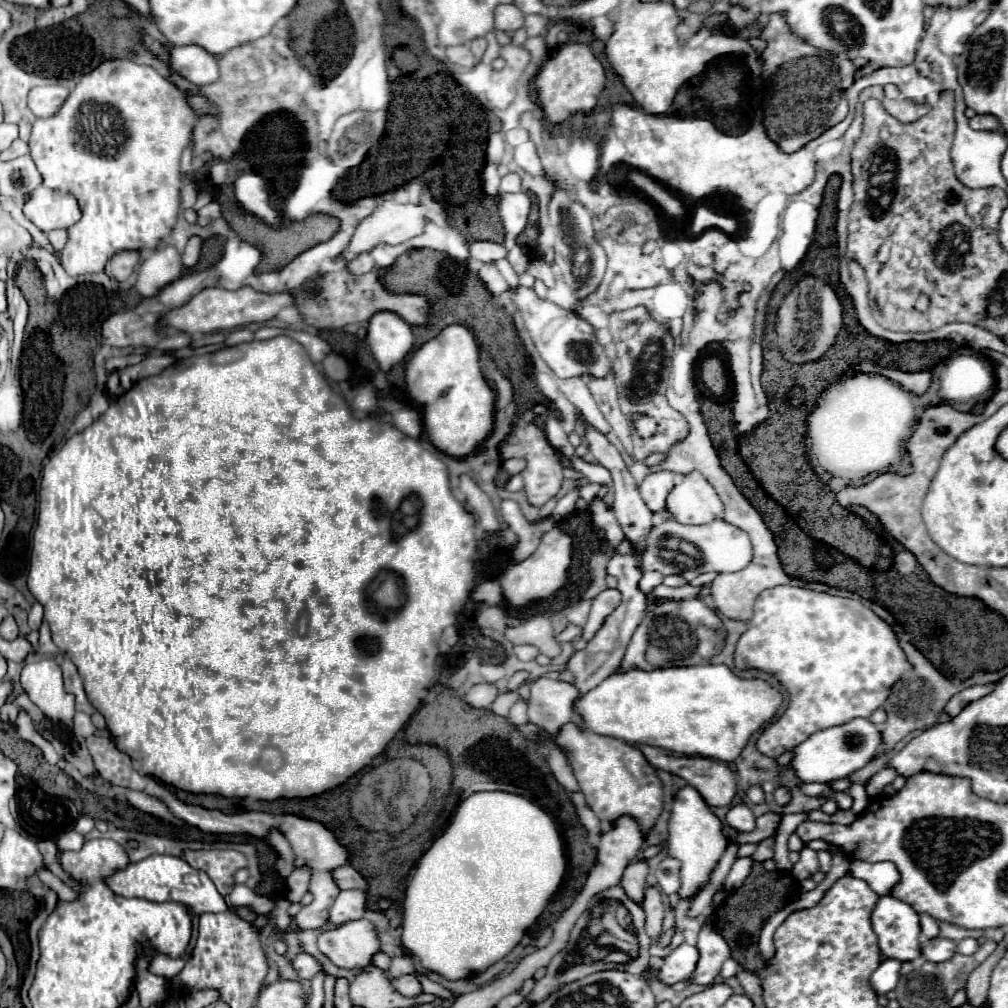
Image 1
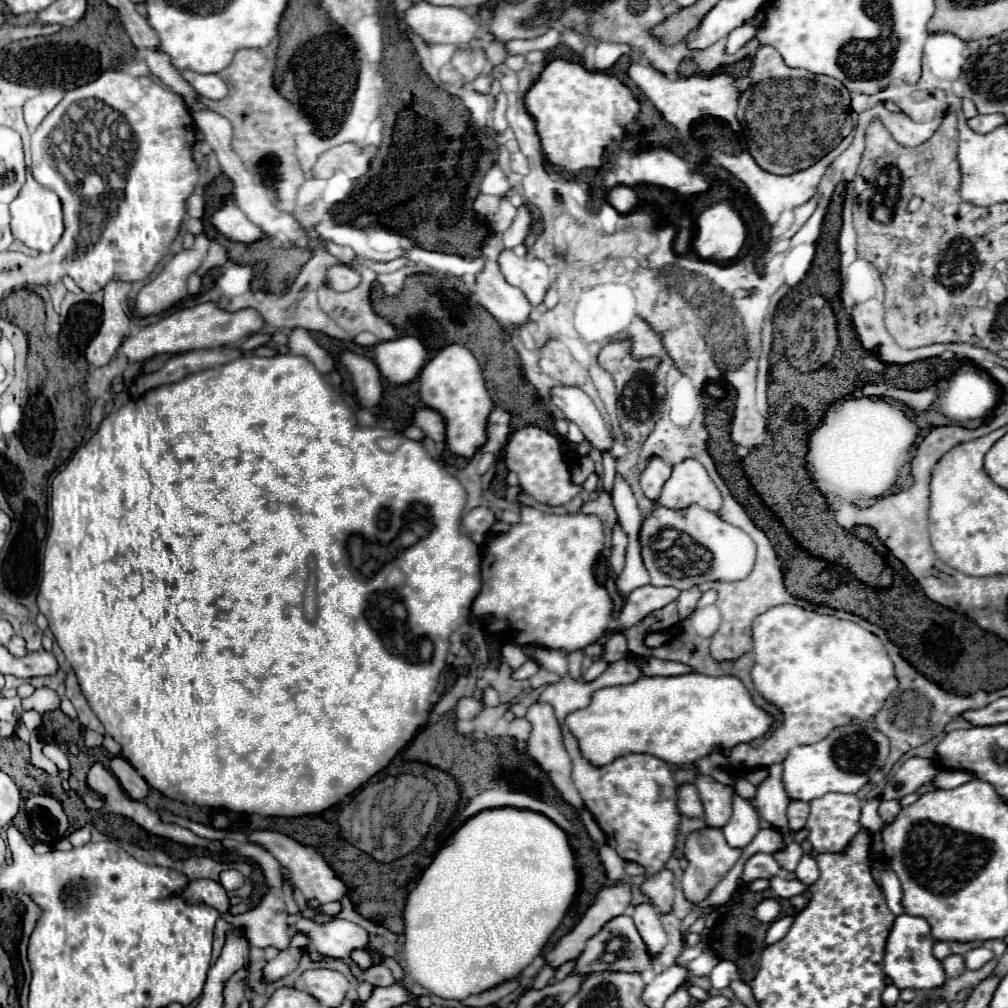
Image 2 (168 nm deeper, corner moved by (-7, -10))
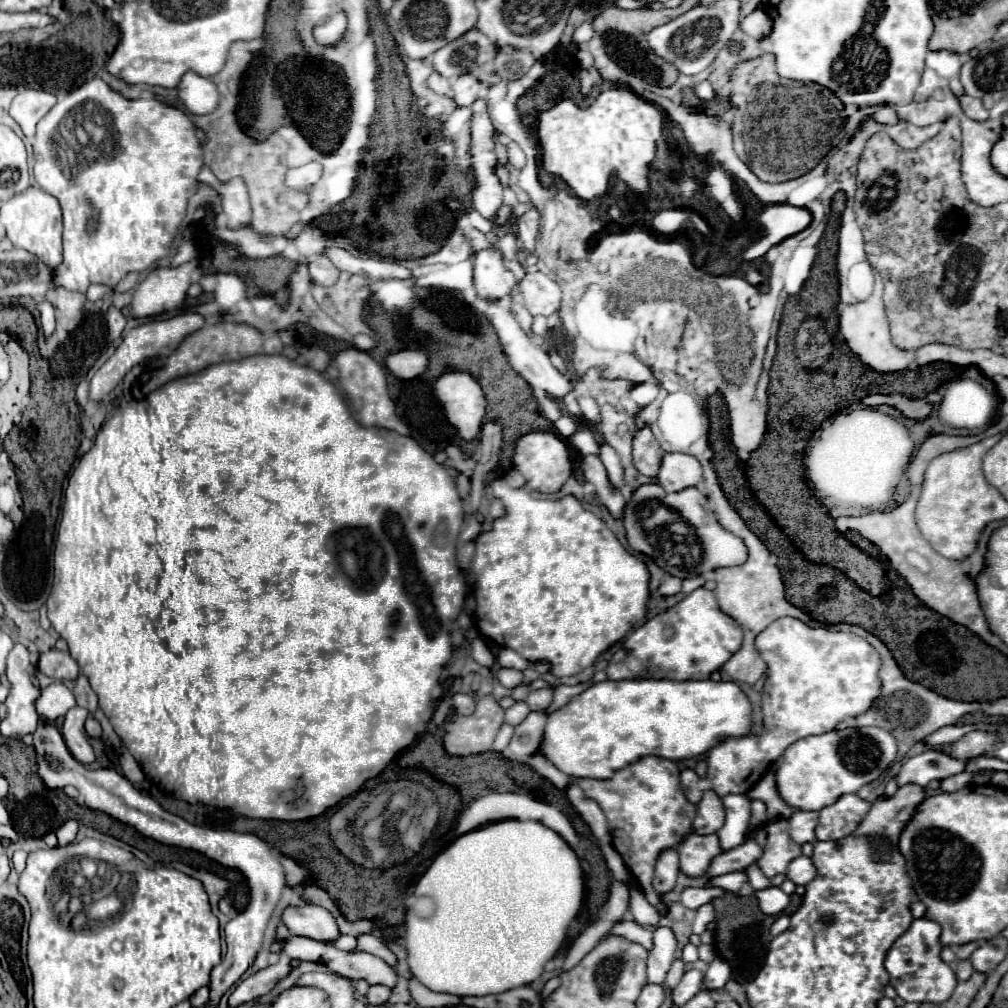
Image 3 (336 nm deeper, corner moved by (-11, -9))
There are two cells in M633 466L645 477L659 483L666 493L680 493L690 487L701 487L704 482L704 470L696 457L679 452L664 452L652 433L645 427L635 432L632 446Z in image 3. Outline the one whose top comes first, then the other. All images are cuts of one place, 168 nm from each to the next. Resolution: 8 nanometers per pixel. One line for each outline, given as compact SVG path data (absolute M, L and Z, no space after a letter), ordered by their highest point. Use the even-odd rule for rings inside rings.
M645 427L635 432L632 446L633 466L645 477L650 477L653 481L657 478L657 473L661 467L664 449L652 433L652 429Z
M664 452L663 460L657 478L653 480L659 483L666 493L680 493L690 487L701 487L704 482L704 470L696 457L679 452Z

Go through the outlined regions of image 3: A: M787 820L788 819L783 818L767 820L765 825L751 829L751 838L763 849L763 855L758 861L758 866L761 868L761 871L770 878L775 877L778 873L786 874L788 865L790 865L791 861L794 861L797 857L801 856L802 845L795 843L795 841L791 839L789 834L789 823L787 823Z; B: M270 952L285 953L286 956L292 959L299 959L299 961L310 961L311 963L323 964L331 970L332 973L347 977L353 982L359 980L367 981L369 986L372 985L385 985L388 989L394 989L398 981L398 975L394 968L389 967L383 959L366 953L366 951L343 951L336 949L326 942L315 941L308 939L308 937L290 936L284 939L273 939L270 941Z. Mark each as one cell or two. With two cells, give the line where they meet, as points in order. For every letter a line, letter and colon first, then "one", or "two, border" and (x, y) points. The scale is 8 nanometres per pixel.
A: one
B: one

